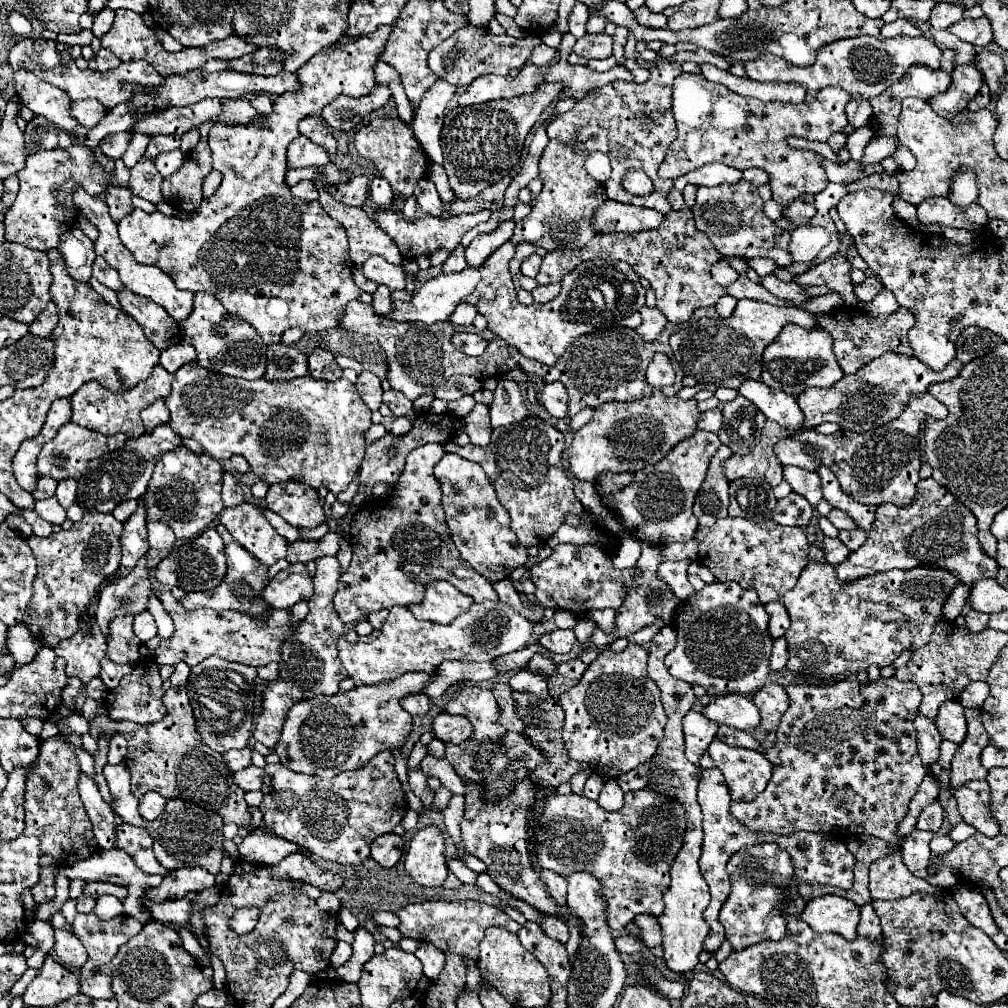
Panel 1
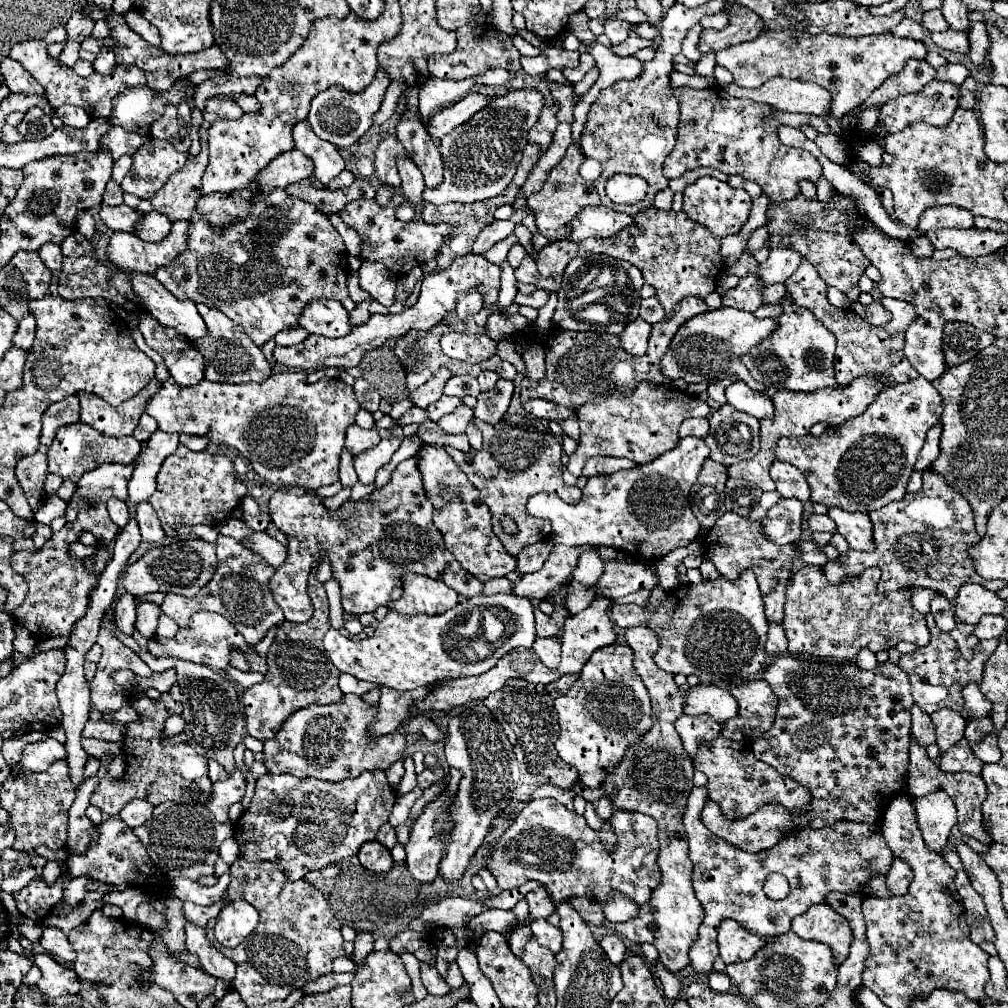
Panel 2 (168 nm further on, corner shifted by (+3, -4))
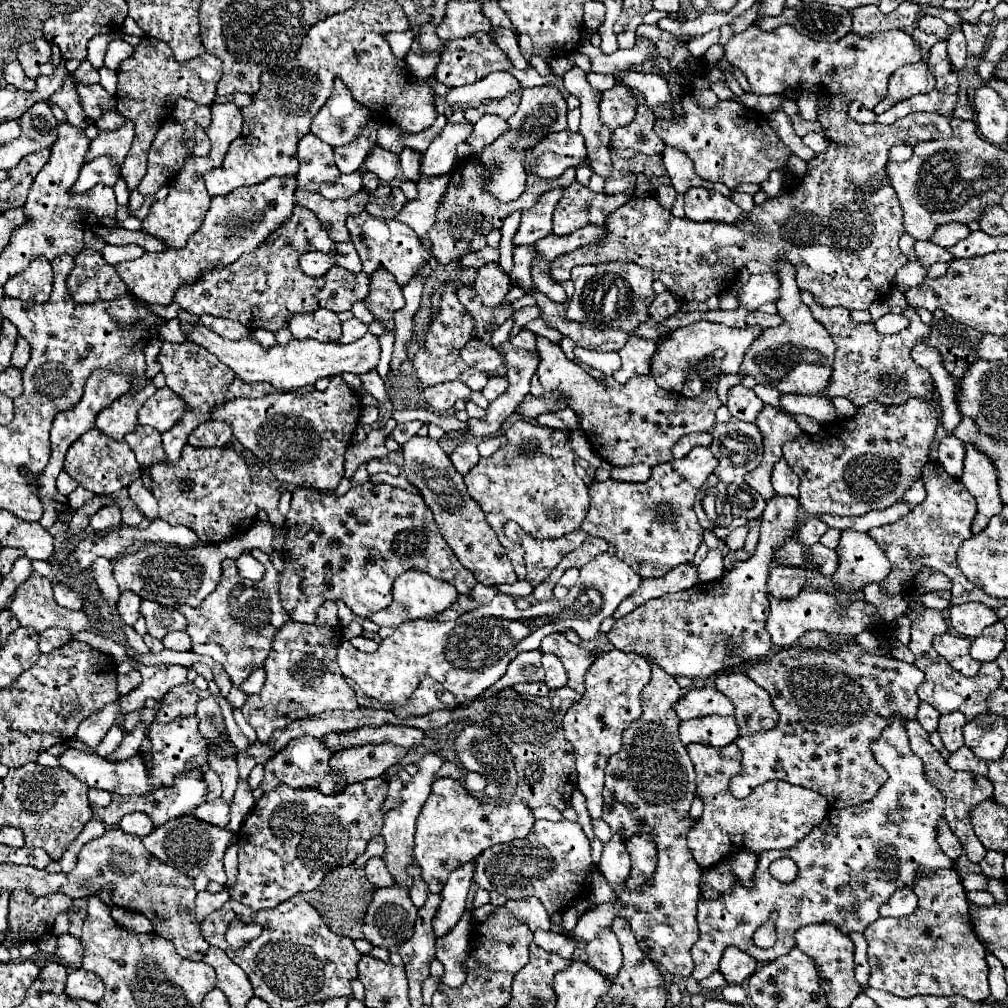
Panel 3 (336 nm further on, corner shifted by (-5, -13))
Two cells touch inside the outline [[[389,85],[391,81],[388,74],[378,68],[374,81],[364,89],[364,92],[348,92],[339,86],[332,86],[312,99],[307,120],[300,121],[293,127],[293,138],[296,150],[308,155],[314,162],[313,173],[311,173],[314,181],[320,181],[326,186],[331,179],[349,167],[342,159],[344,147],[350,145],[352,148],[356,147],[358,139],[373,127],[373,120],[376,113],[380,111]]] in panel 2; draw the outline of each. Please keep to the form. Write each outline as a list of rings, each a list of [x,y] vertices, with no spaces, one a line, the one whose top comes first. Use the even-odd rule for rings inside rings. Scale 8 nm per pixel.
[[[378,68],[374,81],[367,89],[364,89],[364,92],[348,92],[339,86],[332,86],[312,99],[307,117],[308,123],[316,135],[332,143],[339,150],[344,151],[344,147],[350,147],[350,145],[354,148],[358,139],[363,137],[370,127],[373,127],[373,120],[375,120],[376,113],[380,111],[389,85],[391,81],[389,81],[388,74]]]
[[[308,120],[300,121],[293,127],[293,138],[296,150],[308,155],[314,162],[311,173],[314,181],[320,181],[326,186],[331,179],[349,167],[342,159],[343,151],[316,135]]]

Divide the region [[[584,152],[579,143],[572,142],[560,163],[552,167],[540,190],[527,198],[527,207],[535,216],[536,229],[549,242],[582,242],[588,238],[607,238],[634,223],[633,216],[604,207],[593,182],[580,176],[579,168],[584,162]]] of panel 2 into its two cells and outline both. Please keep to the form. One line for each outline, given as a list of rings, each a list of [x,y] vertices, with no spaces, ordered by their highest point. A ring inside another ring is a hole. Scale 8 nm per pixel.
[[[572,142],[566,149],[566,154],[560,163],[552,167],[543,181],[540,190],[535,190],[527,198],[527,207],[535,216],[536,229],[549,242],[569,240],[572,233],[572,222],[578,213],[586,206],[599,206],[601,200],[593,182],[588,182],[580,176],[579,168],[584,162],[584,152],[579,143]]]
[[[586,206],[573,219],[570,242],[582,242],[588,238],[607,238],[634,223],[633,216],[604,207]]]

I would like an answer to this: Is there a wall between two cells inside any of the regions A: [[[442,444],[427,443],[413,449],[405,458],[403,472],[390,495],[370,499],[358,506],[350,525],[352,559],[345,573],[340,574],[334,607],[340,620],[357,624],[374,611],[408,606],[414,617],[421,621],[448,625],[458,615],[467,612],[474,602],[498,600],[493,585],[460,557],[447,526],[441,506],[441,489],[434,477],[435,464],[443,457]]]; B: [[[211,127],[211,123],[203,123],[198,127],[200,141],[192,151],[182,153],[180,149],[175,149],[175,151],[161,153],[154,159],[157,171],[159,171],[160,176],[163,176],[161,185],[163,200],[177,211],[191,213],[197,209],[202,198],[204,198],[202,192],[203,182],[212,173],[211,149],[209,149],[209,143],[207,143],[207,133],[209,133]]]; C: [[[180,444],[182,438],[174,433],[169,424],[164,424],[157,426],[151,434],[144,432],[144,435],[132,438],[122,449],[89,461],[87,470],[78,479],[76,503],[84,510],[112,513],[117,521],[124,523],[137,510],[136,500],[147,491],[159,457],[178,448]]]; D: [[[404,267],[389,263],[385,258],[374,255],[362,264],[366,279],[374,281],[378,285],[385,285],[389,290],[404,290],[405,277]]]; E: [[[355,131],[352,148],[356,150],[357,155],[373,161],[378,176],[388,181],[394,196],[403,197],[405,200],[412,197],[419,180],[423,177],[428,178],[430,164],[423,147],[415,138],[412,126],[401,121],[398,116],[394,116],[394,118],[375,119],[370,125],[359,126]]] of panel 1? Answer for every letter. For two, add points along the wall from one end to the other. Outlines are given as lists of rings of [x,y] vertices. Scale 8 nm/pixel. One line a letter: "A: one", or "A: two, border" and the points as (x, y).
A: two, border (473, 602), (446, 579), (436, 579), (423, 588), (419, 602), (407, 605)
B: two, border (184, 153), (181, 166), (175, 172), (163, 178)
C: two, border (136, 499), (129, 498), (123, 500), (112, 512)
D: one
E: one

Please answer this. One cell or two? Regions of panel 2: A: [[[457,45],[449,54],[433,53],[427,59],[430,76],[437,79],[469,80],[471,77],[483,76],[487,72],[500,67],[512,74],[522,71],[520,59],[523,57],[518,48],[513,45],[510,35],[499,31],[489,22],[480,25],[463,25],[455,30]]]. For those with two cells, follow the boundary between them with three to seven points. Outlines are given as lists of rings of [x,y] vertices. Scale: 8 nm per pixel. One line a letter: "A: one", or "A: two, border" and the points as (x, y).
A: one

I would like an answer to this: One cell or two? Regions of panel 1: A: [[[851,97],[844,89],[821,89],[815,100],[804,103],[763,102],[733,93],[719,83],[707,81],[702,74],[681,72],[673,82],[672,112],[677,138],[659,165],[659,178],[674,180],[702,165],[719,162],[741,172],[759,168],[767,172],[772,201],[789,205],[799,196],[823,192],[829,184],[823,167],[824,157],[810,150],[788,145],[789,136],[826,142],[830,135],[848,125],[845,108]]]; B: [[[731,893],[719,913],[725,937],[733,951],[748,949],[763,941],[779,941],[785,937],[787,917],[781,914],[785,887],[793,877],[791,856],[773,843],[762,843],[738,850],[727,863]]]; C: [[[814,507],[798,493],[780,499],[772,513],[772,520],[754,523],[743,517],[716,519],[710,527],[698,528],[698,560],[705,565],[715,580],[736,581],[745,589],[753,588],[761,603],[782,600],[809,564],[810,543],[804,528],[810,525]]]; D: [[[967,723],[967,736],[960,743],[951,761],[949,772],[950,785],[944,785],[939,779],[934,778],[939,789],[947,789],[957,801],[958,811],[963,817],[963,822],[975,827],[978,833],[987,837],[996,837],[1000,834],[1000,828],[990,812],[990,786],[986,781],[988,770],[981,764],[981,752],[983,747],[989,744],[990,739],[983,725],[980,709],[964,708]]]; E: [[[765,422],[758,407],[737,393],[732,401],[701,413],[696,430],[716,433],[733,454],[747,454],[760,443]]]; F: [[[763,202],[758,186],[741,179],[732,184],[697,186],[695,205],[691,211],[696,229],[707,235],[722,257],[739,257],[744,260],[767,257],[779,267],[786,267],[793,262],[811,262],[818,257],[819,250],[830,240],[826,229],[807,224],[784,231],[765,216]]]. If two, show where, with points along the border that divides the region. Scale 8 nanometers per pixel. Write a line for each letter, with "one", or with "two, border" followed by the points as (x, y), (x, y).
A: one
B: one
C: two, border (771, 520), (775, 520), (780, 524), (803, 528)
D: two, border (985, 780), (972, 779), (957, 787), (950, 785)
E: two, border (721, 406), (722, 423), (716, 434)
F: two, border (790, 231), (791, 236), (787, 250), (794, 261)

